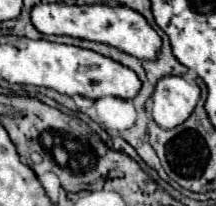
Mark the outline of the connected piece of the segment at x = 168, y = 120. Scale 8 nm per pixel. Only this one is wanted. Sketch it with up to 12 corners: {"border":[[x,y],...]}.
{"border":[[177,75],[157,81],[147,111],[173,129],[189,117],[199,87]]}

